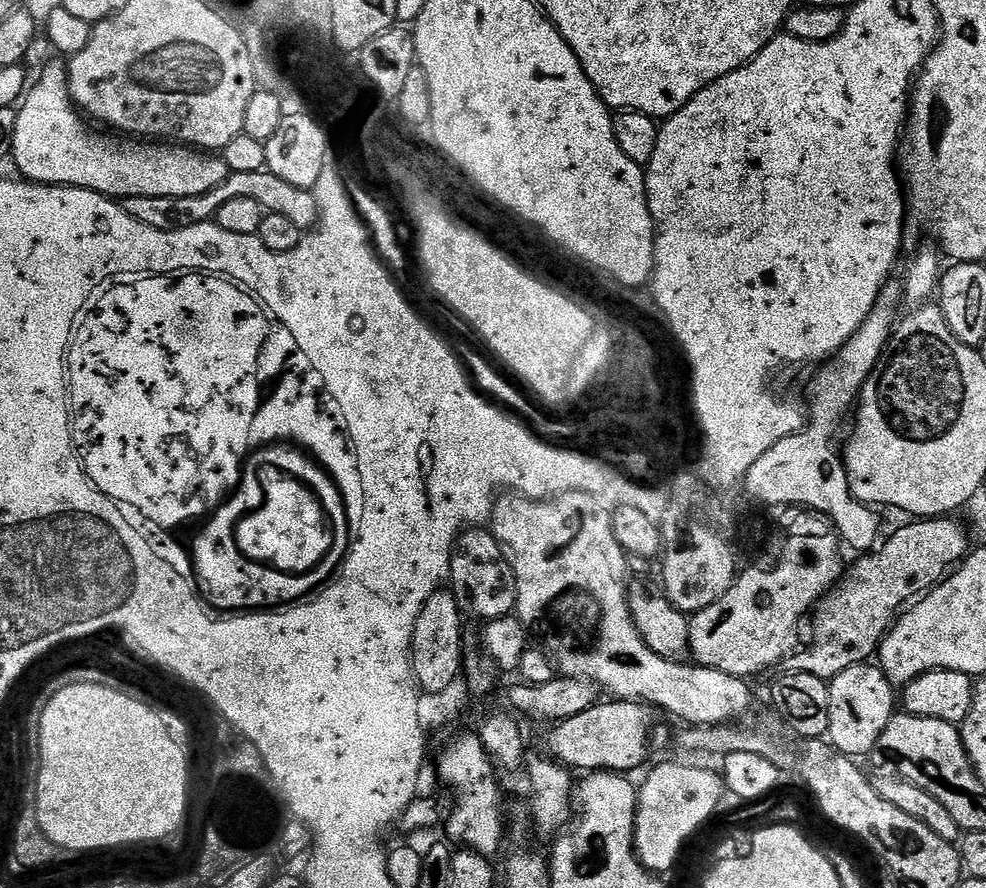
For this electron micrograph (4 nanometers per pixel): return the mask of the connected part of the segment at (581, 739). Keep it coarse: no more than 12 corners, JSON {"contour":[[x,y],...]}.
{"contour":[[612,698],[553,723],[547,755],[580,774],[646,763],[657,713]]}

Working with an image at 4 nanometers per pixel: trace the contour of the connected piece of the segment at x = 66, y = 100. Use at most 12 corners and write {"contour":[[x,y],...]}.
{"contour":[[46,65],[11,155],[33,184],[109,198],[186,198],[223,155],[103,136]]}

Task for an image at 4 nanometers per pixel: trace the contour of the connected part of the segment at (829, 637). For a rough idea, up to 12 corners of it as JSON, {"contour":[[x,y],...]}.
{"contour":[[920,518],[861,555],[817,603],[788,672],[830,682],[871,661],[902,609],[969,551]]}

